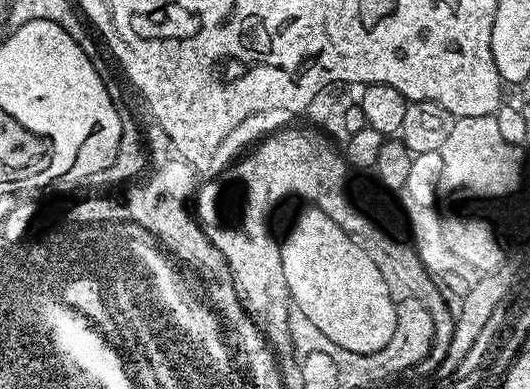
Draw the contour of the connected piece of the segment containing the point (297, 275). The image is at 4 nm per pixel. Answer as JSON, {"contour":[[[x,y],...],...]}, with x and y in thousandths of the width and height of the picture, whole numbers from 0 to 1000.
{"contour":[[[577,535],[557,566],[540,622],[530,625],[536,720],[543,720],[553,784],[570,794],[572,820],[604,843],[604,853],[611,853],[642,895],[683,910],[717,905],[747,853],[749,784],[689,630],[666,612],[668,625],[658,607],[657,591],[634,560],[621,560],[609,540]]]}

